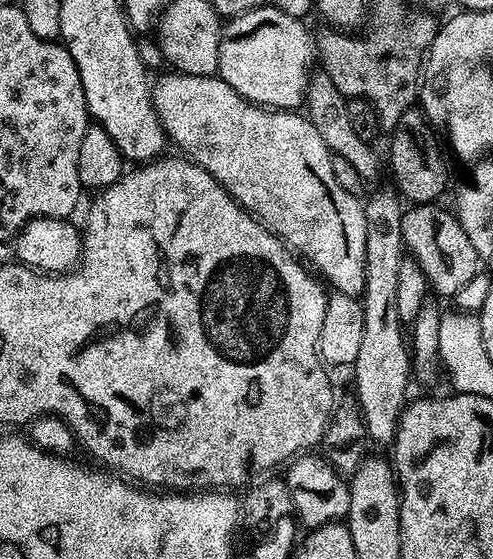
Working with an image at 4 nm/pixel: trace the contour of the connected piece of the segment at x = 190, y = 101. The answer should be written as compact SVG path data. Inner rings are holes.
M173 70L167 72L167 76L153 81L150 100L169 143L173 147L175 144L181 155L208 170L233 200L250 215L257 216L333 291L361 297L366 286L366 210L359 197L336 182L332 174L332 153L310 119L298 110L271 110L252 104L216 74L197 76Z

